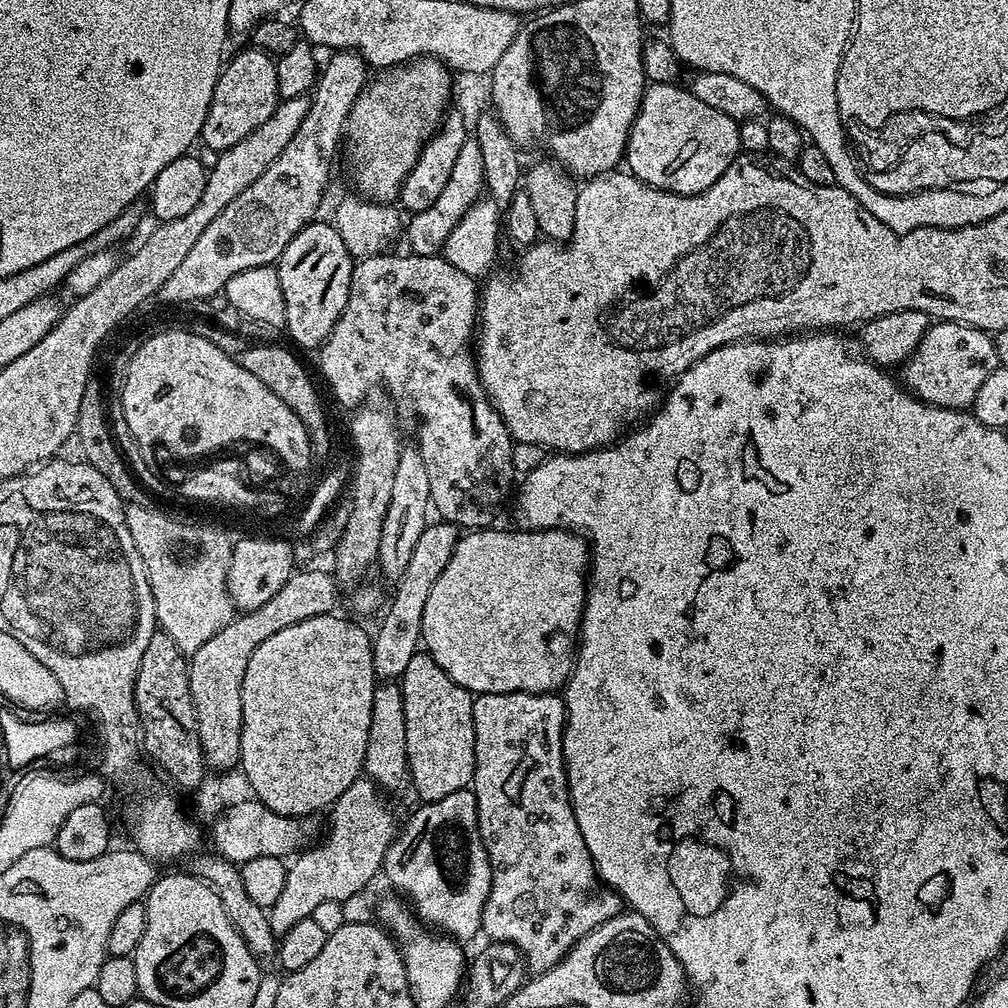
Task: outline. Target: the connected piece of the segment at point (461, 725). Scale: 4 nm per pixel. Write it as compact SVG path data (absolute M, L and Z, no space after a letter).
M418 650L414 658L410 658L404 675L398 681L404 699L406 714L406 754L408 755L408 776L416 787L421 801L446 798L446 794L454 794L458 790L469 787L472 775L476 772L476 735L474 734L474 714L472 713L473 693L467 692L434 658L427 652Z

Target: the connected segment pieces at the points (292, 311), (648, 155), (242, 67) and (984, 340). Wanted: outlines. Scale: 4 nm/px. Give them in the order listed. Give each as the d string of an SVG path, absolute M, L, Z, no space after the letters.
M310 223L294 234L275 265L282 282L282 298L286 298L286 336L293 340L293 345L301 344L312 350L319 349L330 330L334 330L342 310L346 310L354 263L354 257L339 236L339 230L331 223L320 223Z
M649 83L645 87L640 109L628 131L626 168L644 184L678 196L696 196L714 186L726 174L730 162L741 155L740 124L682 87L679 83Z
M247 47L221 67L220 77L214 86L214 98L210 98L210 110L206 110L206 122L202 122L200 140L212 154L225 152L234 146L234 142L242 142L254 134L254 130L258 130L258 126L274 114L276 105L281 101L276 60L261 47Z
M942 320L929 323L922 342L918 342L912 357L904 361L902 384L925 404L968 410L982 382L986 382L988 375L994 374L998 367L1001 363L996 341L989 333L968 324L958 324L955 320Z

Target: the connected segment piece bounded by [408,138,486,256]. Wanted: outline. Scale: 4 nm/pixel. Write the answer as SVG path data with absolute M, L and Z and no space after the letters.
M470 138L462 146L458 158L454 161L454 170L450 170L450 179L434 206L415 213L408 224L408 244L417 256L434 256L443 249L444 243L450 236L450 232L458 226L463 215L470 210L473 203L481 199L485 191L484 171L482 170L482 150L478 150L478 142Z

